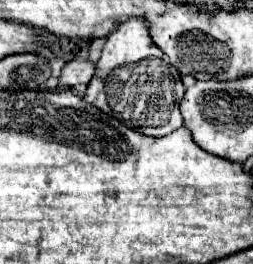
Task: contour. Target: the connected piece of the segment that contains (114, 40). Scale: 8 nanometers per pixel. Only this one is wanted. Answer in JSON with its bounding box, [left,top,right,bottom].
[83,18,185,136]

